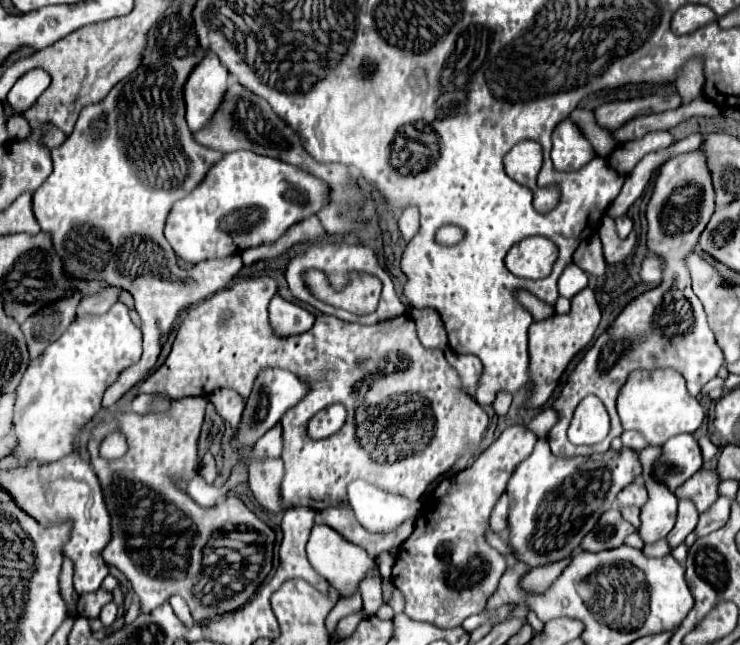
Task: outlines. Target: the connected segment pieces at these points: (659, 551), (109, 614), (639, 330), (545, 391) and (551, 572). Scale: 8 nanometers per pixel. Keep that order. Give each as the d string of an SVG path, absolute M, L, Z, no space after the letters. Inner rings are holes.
M662 539L662 541L658 541L658 543L644 545L642 553L644 553L646 557L664 557L664 555L668 555L668 553L670 553L670 547L668 547L668 543Z
M106 603L106 605L102 607L102 611L100 611L100 621L102 621L104 625L112 625L114 619L116 619L116 615L118 615L116 603Z
M700 151L680 155L678 161L668 161L662 165L652 197L646 205L646 247L656 257L664 261L662 281L656 289L650 289L634 297L622 313L582 355L574 371L568 375L562 393L552 403L552 409L558 413L556 425L548 433L548 443L552 453L558 457L590 455L610 449L610 441L622 433L622 425L616 413L616 397L626 377L634 369L660 369L672 367L686 379L686 389L692 397L700 395L704 383L718 375L718 369L724 365L724 353L714 341L714 335L706 323L706 313L700 299L694 295L690 285L690 273L686 267L686 255L694 251L698 239L714 213L714 187L710 181L710 171L706 169L706 157ZM586 395L596 395L606 403L610 413L610 433L604 441L596 445L568 445L566 429L570 425L572 413L580 399Z
M590 287L582 289L574 299L572 299L572 309L566 315L550 315L548 319L534 321L528 329L528 357L530 357L530 393L526 407L528 409L538 409L542 407L552 391L558 385L558 379L566 371L568 363L572 357L582 351L594 337L594 331L600 323L600 307L596 303L594 291Z
M570 557L562 559L562 561L554 561L550 565L538 565L534 567L526 577L522 577L522 587L530 593L542 593L544 589L548 589L558 575L562 575L562 571L568 567Z

